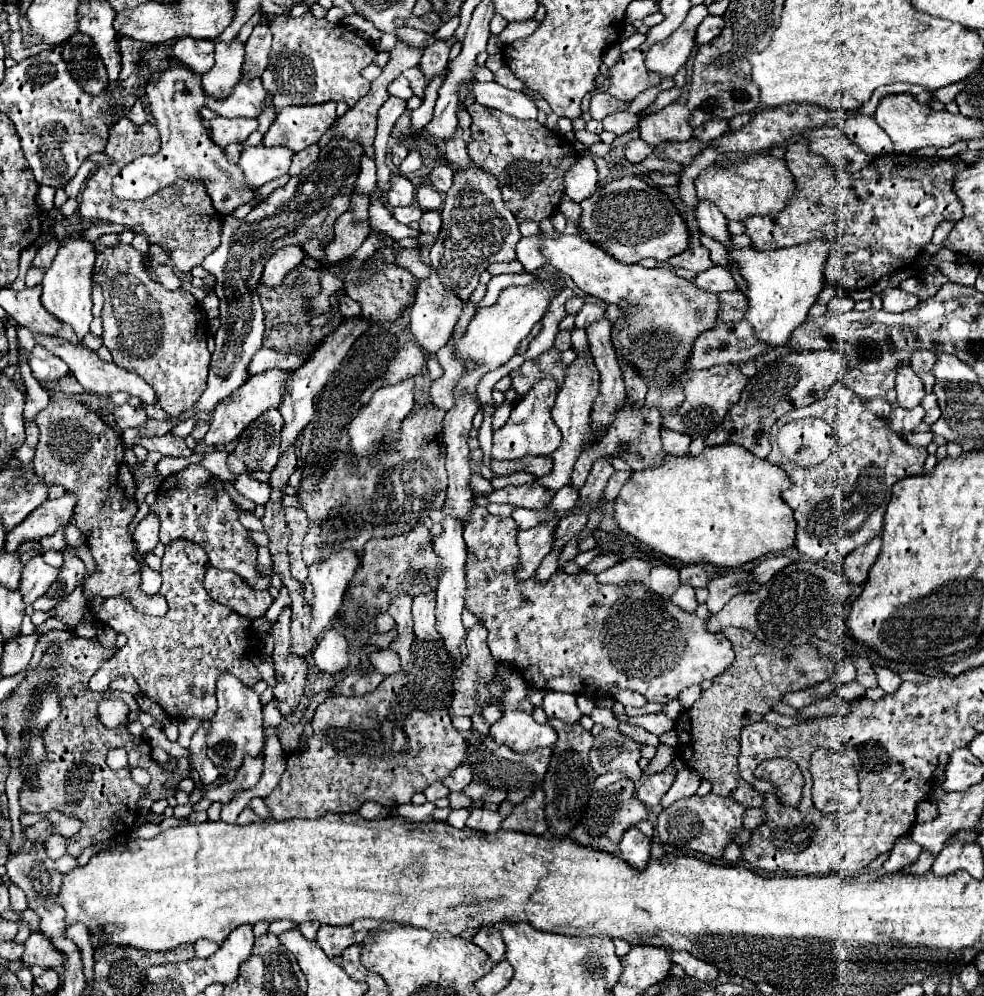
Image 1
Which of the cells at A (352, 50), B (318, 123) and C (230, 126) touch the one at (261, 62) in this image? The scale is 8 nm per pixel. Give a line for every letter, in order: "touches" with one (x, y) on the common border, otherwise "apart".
A: touches (269, 45)
B: apart
C: apart

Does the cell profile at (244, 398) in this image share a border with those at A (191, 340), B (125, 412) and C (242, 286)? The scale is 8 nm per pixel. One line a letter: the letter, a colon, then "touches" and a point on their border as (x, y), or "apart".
A: apart
B: apart
C: touches (233, 393)

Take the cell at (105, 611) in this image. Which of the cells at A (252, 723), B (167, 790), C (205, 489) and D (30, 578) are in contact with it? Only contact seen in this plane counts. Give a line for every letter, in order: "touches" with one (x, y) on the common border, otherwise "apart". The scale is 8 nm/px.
A: touches (215, 688)
B: touches (96, 672)
C: touches (194, 543)
D: apart

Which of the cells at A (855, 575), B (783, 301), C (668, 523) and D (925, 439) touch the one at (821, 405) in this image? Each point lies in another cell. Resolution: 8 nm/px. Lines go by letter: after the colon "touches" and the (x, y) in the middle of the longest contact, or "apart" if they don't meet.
A: touches (858, 546)
B: apart
C: touches (784, 499)
D: touches (913, 445)

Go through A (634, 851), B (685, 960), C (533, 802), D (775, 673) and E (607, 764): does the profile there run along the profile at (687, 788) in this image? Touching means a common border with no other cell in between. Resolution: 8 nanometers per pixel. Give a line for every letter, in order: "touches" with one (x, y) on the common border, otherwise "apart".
A: apart
B: apart
C: apart
D: touches (695, 770)
E: apart

